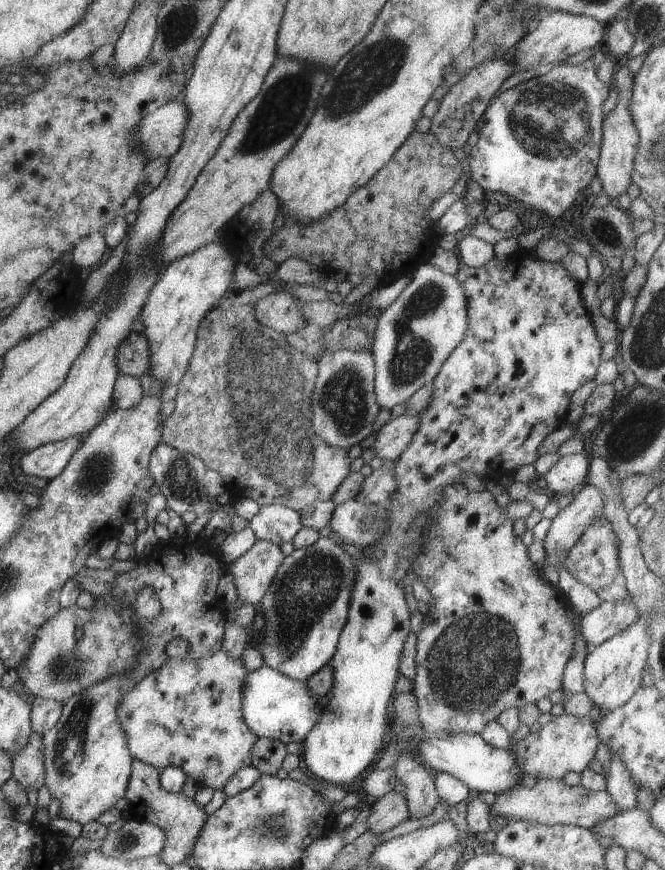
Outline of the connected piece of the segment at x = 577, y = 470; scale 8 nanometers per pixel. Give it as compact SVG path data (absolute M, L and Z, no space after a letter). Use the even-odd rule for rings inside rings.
M587 452L564 455L550 468L540 481L548 487L549 495L567 495L584 484L588 472Z

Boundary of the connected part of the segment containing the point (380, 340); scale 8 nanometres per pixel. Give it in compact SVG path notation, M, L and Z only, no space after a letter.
M429 262L416 267L412 272L409 285L377 318L376 330L373 334L370 352L375 364L374 388L377 403L382 409L390 411L396 404L405 402L417 390L433 382L448 355L466 336L469 319L467 304L468 299L465 290L454 275L438 270Z

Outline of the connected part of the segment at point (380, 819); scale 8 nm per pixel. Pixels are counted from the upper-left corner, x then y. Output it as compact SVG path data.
M392 791L376 800L365 822L368 831L375 835L382 835L410 818L406 797L403 793Z

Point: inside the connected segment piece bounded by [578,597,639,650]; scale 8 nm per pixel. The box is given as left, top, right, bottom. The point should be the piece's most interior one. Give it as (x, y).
(608, 619)

